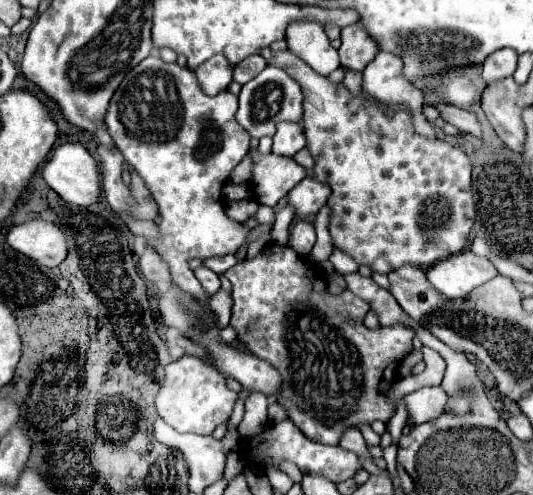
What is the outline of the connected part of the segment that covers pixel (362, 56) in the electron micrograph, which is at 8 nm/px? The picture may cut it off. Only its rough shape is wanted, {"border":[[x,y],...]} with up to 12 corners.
{"border":[[362,24],[342,28],[342,66],[362,72],[378,44]]}

